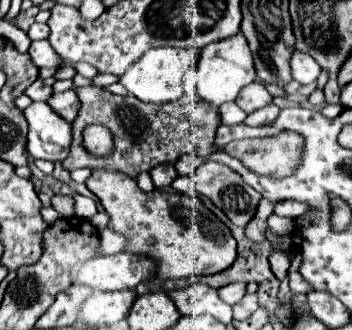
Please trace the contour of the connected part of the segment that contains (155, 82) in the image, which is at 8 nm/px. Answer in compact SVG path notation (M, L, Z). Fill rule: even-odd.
M152 48L148 50L138 62L134 62L128 72L124 72L124 76L120 76L120 84L138 100L142 102L172 102L176 98L182 96L182 78L184 74L196 66L200 56L198 48Z

